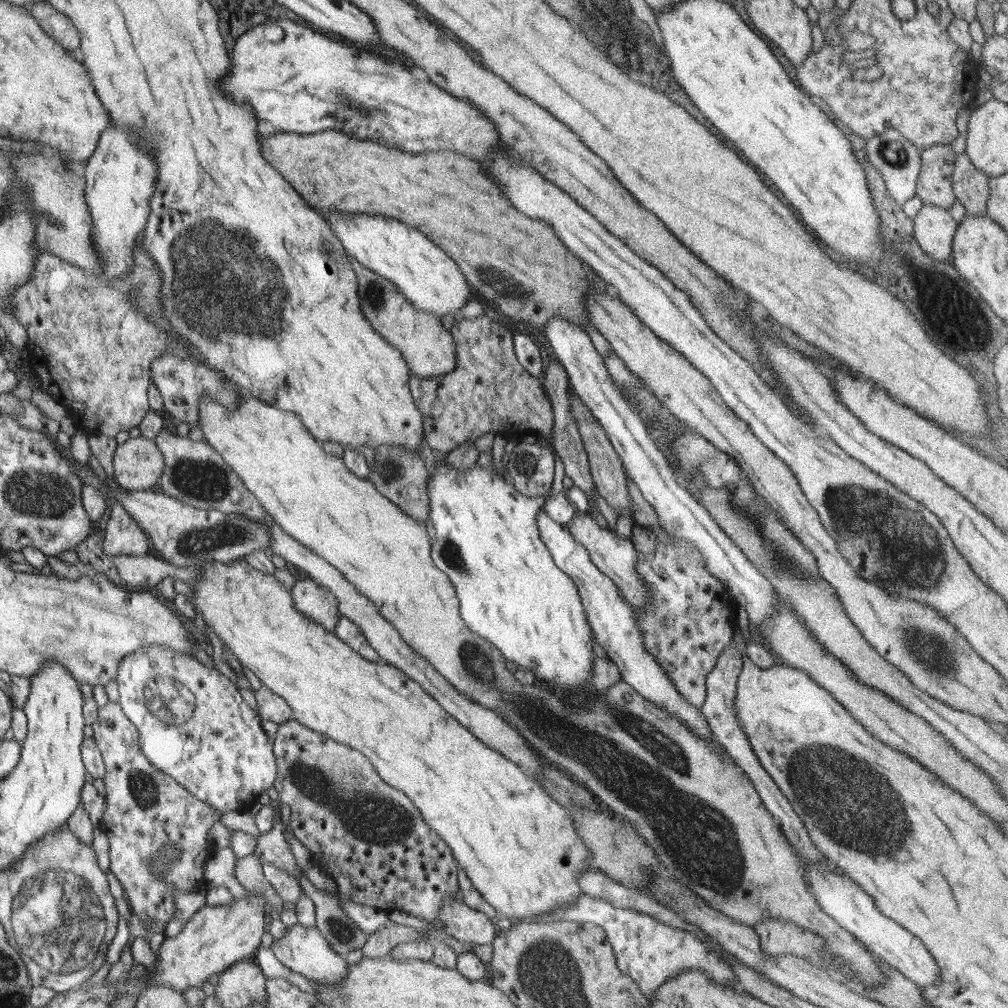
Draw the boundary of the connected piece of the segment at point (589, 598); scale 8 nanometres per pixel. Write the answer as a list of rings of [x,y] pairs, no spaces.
[[[542,508],[537,512],[536,525],[540,531],[540,539],[550,551],[556,567],[568,574],[576,583],[576,589],[580,594],[587,621],[591,625],[595,639],[604,648],[607,658],[618,667],[621,680],[627,682],[650,702],[663,706],[669,714],[675,714],[683,724],[691,728],[696,736],[705,740],[715,739],[704,713],[691,702],[685,701],[666,674],[666,670],[656,662],[656,657],[646,650],[643,636],[635,621],[634,610],[629,604],[622,602],[617,584],[592,564],[584,546],[576,542],[572,534],[568,534],[566,527],[554,522]]]

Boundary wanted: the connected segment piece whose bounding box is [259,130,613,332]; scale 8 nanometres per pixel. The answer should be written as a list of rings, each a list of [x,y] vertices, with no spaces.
[[[338,130],[307,135],[277,132],[260,135],[259,140],[264,150],[263,157],[298,190],[298,194],[302,194],[308,206],[317,212],[337,210],[345,214],[389,216],[417,227],[424,236],[450,252],[448,256],[456,260],[470,286],[474,286],[486,300],[495,302],[500,312],[526,327],[544,331],[551,318],[562,317],[586,332],[584,325],[592,326],[592,323],[587,317],[585,300],[590,295],[613,291],[592,267],[566,248],[547,222],[528,218],[514,210],[514,206],[504,200],[504,193],[500,192],[502,189],[484,176],[480,170],[481,163],[468,160],[466,155],[444,149],[419,153],[404,151],[402,154],[403,150],[388,148],[378,142],[356,140]]]

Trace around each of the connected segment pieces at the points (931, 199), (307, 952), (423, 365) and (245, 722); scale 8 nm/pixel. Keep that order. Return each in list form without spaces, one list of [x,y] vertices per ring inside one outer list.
[[[951,145],[928,147],[921,151],[921,171],[916,186],[923,204],[949,210],[955,201],[952,192],[953,170],[957,154]]]
[[[296,923],[288,927],[282,938],[273,940],[271,951],[286,968],[298,972],[316,984],[337,985],[347,973],[348,964],[345,957],[332,950],[316,926],[307,927]]]
[[[354,257],[350,258],[350,262],[358,277],[358,296],[364,318],[382,338],[400,350],[410,375],[429,379],[452,372],[456,368],[455,344],[450,331],[443,326],[442,317],[428,314],[410,304],[397,289],[398,286],[372,272]]]
[[[150,645],[135,650],[134,653],[128,654],[122,662],[120,662],[120,674],[117,674],[117,682],[119,688],[119,702],[127,717],[135,723],[139,730],[140,743],[142,743],[143,753],[147,758],[161,771],[172,775],[176,782],[182,786],[187,787],[193,795],[199,798],[200,801],[210,804],[218,811],[226,812],[248,812],[260,800],[265,800],[266,792],[273,788],[277,777],[277,762],[275,754],[273,753],[273,745],[268,742],[268,735],[264,732],[262,727],[261,716],[254,711],[240,696],[238,688],[218,670],[208,668],[204,664],[200,664],[198,660],[186,656],[186,653],[179,653],[178,651],[167,649],[162,645]]]

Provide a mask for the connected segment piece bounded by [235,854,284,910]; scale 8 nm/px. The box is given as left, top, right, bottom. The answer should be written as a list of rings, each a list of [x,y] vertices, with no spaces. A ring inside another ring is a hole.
[[[254,854],[236,859],[235,875],[240,884],[255,894],[267,896],[275,910],[282,910],[283,902],[276,889],[265,879],[261,860]]]

